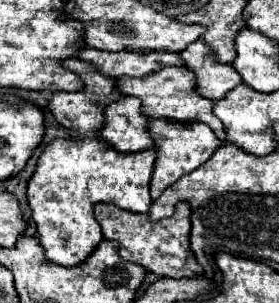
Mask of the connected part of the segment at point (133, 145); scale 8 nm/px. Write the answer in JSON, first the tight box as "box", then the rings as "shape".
{"box":[100,96,154,152],"shape":[[[122,96],[122,100],[106,108],[106,124],[100,130],[100,138],[110,142],[118,152],[140,152],[154,146],[148,132],[146,116],[142,116],[142,100]]]}

